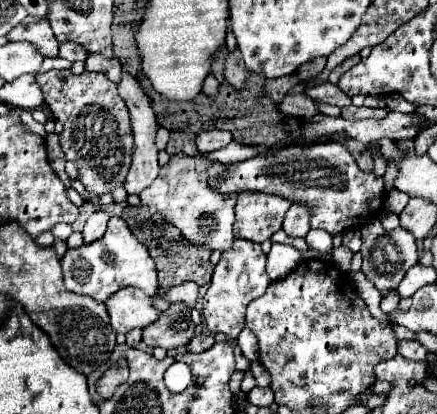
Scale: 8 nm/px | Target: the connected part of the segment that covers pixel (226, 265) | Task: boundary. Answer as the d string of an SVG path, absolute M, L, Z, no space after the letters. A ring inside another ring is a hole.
M235 240L227 252L223 252L219 264L215 266L213 280L203 298L203 324L213 332L223 332L229 338L237 338L245 328L247 304L265 294L267 284L271 284L265 272L265 254L259 244L249 240Z

